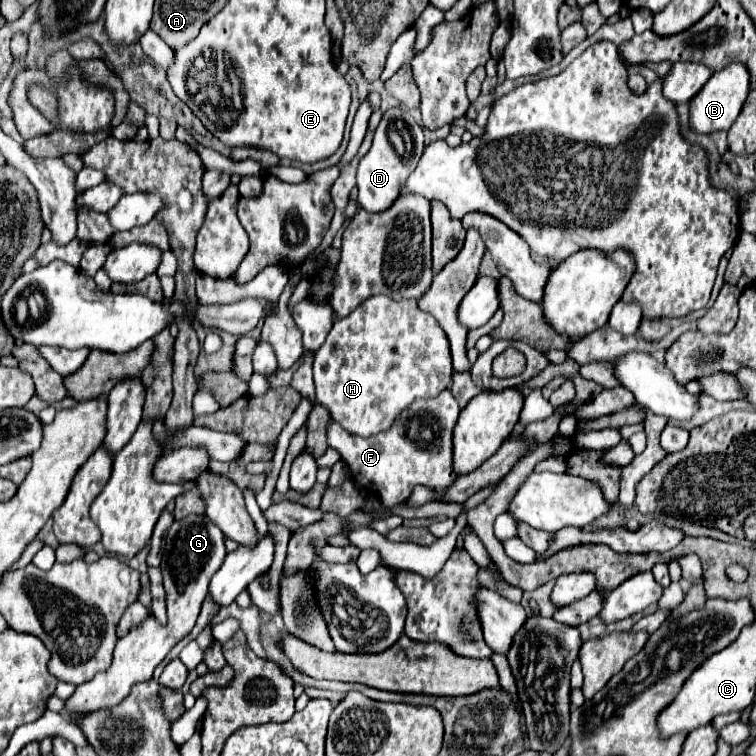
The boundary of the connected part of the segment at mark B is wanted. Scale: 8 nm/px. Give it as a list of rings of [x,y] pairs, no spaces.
[[[732,63],[722,71],[716,71],[702,91],[690,101],[690,123],[696,133],[714,133],[728,131],[736,121],[746,97],[750,91],[750,75],[742,63]]]

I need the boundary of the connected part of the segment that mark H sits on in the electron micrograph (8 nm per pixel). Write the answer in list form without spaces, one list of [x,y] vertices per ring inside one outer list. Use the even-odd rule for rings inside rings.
[[[384,295],[368,297],[348,317],[338,319],[328,333],[326,343],[314,355],[314,383],[316,401],[326,407],[336,423],[348,433],[370,437],[390,423],[406,409],[414,399],[436,397],[448,387],[452,377],[452,359],[448,351],[448,339],[432,315],[420,311],[414,299],[394,301]]]

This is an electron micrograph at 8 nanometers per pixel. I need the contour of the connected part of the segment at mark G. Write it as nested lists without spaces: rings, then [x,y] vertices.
[[[188,515],[170,525],[164,539],[162,563],[160,563],[160,569],[164,575],[164,589],[166,589],[168,623],[162,625],[158,619],[150,617],[150,619],[144,619],[144,623],[130,627],[130,631],[116,643],[112,667],[104,673],[98,673],[92,681],[78,685],[76,693],[66,701],[64,713],[68,721],[80,719],[84,713],[90,713],[96,709],[114,707],[130,693],[130,687],[134,683],[140,683],[152,677],[154,669],[164,661],[170,649],[192,631],[196,617],[200,613],[200,607],[208,595],[208,583],[224,563],[224,557],[226,557],[224,535],[206,515]]]

